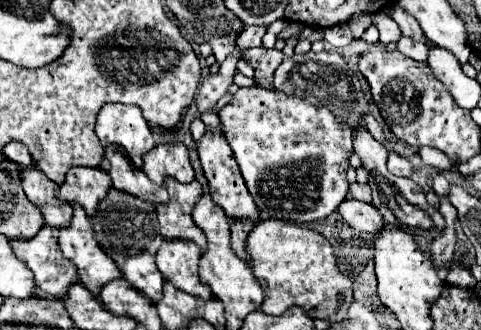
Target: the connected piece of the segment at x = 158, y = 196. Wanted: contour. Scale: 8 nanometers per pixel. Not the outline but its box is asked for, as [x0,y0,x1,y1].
[101,146,169,206]

